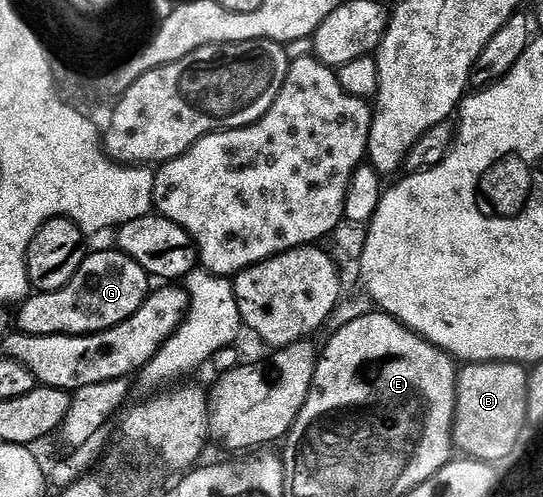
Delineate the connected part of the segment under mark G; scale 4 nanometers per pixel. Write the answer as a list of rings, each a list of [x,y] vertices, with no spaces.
[[[117,248],[90,253],[62,289],[51,293],[35,292],[17,306],[17,328],[33,337],[86,337],[89,333],[108,331],[140,311],[148,296],[146,281],[148,274],[144,267]]]

